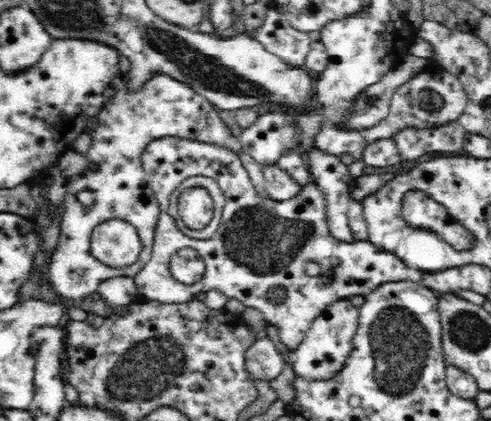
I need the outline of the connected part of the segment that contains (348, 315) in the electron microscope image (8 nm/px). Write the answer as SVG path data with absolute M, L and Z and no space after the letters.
M340 300L328 306L307 330L304 340L293 353L294 373L304 381L334 381L346 368L353 349L352 339L359 325L359 309L349 300Z

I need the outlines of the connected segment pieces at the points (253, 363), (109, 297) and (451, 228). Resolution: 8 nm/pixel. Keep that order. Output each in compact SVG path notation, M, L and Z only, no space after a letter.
M260 336L244 350L244 367L254 380L274 380L284 370L284 362L268 336Z
M118 277L104 281L98 291L109 313L114 313L115 310L123 309L141 299L132 277Z
M410 192L404 198L403 219L414 228L436 232L440 239L458 250L472 248L470 226L456 222L449 209L437 204L433 196L422 192Z

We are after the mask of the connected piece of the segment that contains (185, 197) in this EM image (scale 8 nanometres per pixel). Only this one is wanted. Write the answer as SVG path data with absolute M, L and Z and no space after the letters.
M190 189L179 196L179 213L188 228L201 230L213 218L213 200L204 189Z

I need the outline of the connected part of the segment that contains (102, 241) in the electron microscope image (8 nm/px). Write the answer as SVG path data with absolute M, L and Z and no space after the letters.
M112 219L95 226L90 235L90 251L102 265L126 268L138 261L142 246L134 225Z

